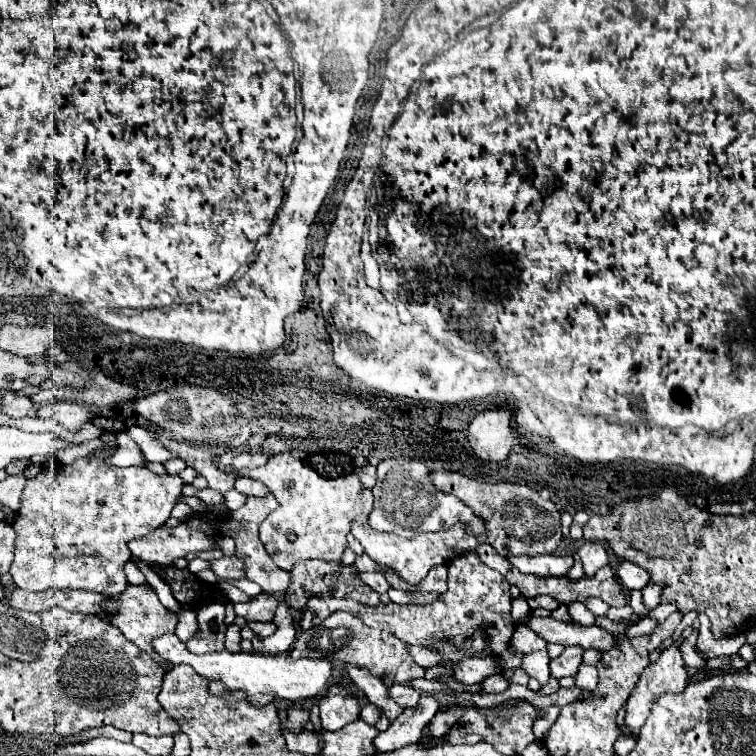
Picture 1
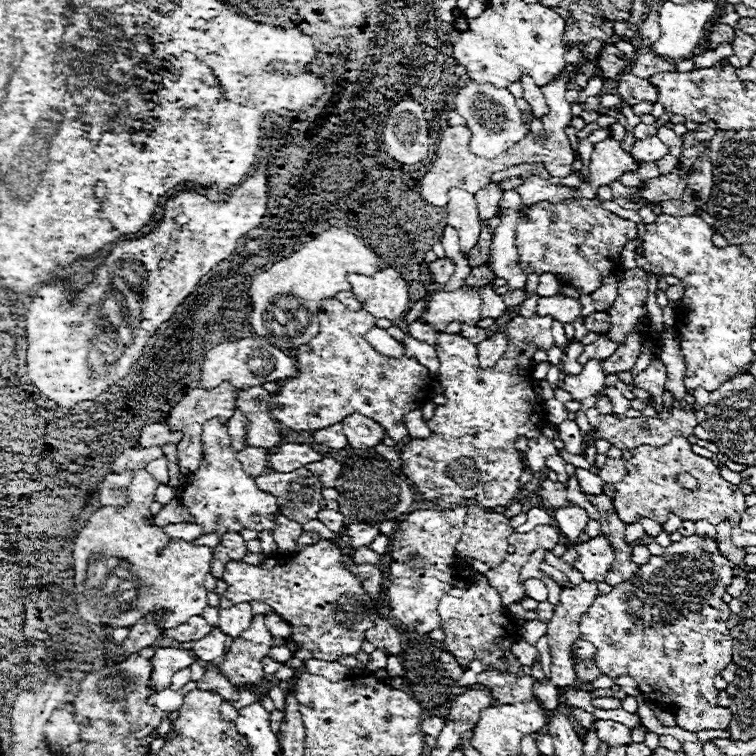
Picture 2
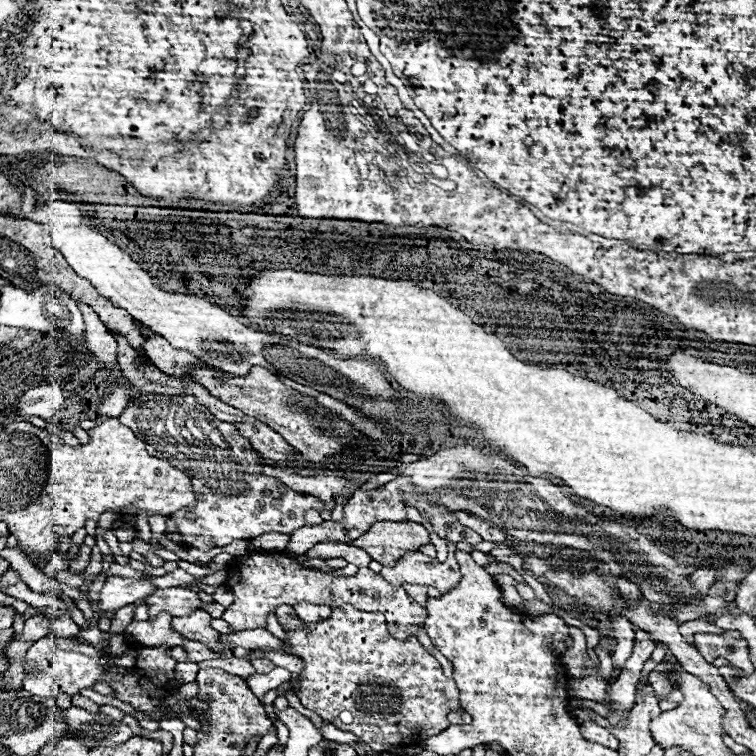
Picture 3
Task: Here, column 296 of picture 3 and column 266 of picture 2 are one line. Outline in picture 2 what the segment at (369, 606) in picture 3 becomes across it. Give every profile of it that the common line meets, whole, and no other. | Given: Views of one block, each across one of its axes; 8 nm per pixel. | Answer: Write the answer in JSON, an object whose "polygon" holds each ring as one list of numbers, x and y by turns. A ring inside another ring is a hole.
{"polygon":[[324,538,298,554,268,558,262,566,230,560,222,578,228,584,228,600,234,604,258,600,272,606,276,614,290,624,294,632,290,640,302,644,318,660,338,660,342,654,354,656,366,640,364,632,374,626,374,618,378,616,372,596,344,566,340,548]]}

